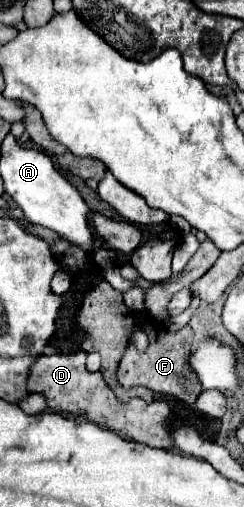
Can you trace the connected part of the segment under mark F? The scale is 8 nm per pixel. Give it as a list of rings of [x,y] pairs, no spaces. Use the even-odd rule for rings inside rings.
[[[150,315],[142,317],[142,321],[136,319],[136,325],[132,327],[132,331],[128,335],[128,349],[124,351],[124,357],[120,359],[120,365],[118,365],[118,381],[120,381],[120,385],[124,385],[124,387],[142,385],[142,387],[152,389],[154,393],[170,395],[170,397],[176,397],[176,399],[192,405],[196,401],[196,397],[200,395],[202,387],[196,381],[196,377],[190,373],[190,369],[186,367],[188,353],[192,351],[190,341],[192,341],[190,327],[184,327],[184,329],[176,331],[176,333],[170,333],[166,327],[162,327],[158,323],[154,325],[154,319]],[[138,329],[142,329],[148,335],[148,349],[146,351],[138,351],[134,347],[134,343],[132,343],[132,337],[134,337],[134,333]]]

